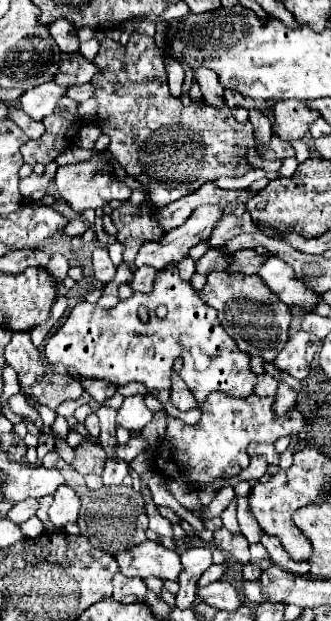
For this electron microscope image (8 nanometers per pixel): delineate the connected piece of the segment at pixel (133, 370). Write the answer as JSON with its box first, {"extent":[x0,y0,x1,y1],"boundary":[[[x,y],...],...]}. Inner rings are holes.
{"extent":[43,265,257,425],"boundary":[[[167,265],[155,281],[153,293],[147,295],[153,305],[163,303],[167,307],[167,317],[159,319],[155,311],[148,307],[149,320],[141,321],[137,311],[121,311],[121,309],[101,309],[99,305],[91,305],[87,301],[77,303],[69,313],[67,321],[59,327],[55,335],[49,337],[43,357],[49,363],[59,363],[65,369],[75,369],[79,379],[105,379],[113,385],[127,385],[131,381],[143,383],[165,407],[167,415],[177,417],[189,425],[197,423],[201,417],[201,409],[179,411],[169,403],[169,385],[171,385],[171,367],[175,361],[183,363],[181,379],[187,383],[197,403],[203,403],[209,393],[225,391],[231,397],[249,397],[255,389],[257,377],[249,369],[249,355],[241,353],[237,343],[225,333],[221,323],[217,321],[217,313],[193,291],[193,287],[181,277],[177,277],[177,269]]]}

